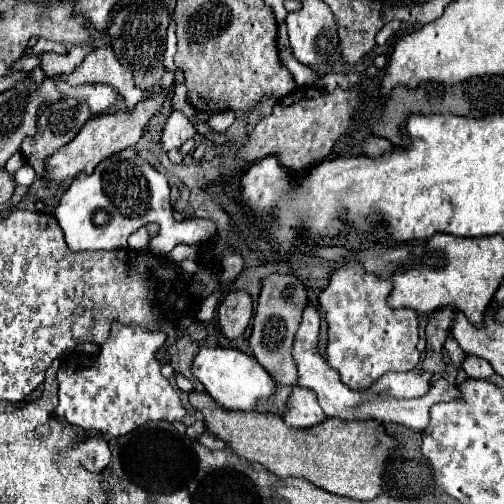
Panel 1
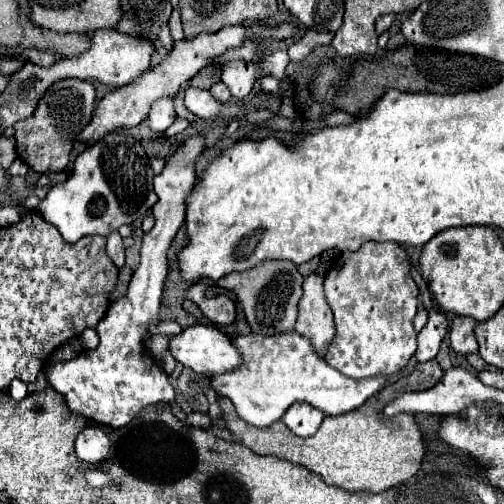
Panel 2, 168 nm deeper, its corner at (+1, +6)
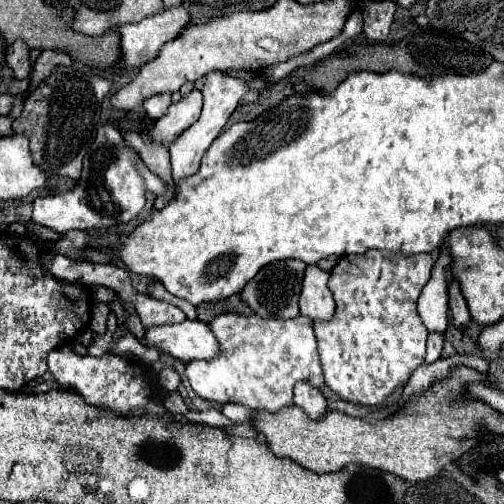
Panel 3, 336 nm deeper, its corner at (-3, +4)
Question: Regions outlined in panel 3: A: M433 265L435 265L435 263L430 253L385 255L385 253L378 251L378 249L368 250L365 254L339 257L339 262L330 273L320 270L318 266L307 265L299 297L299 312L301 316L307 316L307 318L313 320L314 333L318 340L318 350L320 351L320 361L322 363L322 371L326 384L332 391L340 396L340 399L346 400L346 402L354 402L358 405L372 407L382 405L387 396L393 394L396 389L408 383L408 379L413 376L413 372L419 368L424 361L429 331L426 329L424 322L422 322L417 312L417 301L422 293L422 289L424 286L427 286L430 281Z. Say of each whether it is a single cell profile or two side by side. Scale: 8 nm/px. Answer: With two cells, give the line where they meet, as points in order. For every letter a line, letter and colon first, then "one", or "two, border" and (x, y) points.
A: two, border (329, 273), (327, 287), (334, 301), (334, 313), (328, 320), (313, 321)

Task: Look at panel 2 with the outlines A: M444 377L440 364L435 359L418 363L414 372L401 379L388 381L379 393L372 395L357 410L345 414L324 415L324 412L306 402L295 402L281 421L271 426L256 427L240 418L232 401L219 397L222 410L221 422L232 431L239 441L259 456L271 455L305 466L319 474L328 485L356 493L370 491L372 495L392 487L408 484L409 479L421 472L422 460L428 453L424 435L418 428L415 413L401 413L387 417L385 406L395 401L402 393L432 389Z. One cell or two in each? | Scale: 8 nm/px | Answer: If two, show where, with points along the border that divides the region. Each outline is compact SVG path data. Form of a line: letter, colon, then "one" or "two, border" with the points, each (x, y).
A: two, border (325, 415), (317, 429), (307, 436), (297, 435), (281, 421)

